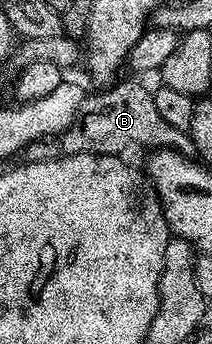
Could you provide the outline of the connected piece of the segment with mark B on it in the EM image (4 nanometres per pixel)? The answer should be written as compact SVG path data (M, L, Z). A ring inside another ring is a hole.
M118 80L102 88L101 93L90 92L79 107L75 119L60 134L59 140L46 139L33 141L23 154L28 163L50 161L56 157L79 155L80 153L103 153L106 155L125 155L128 149L175 149L186 155L193 153L193 140L183 129L171 127L163 120L163 115L155 108L152 92L144 89L137 81Z

